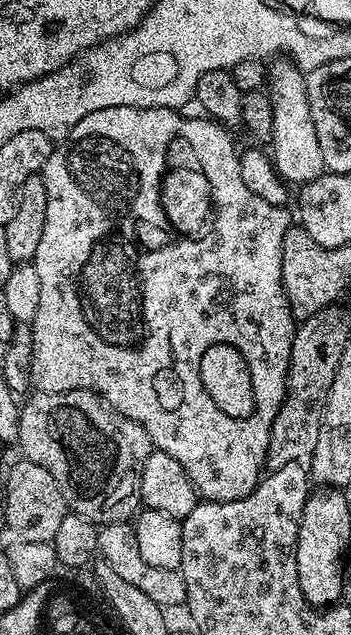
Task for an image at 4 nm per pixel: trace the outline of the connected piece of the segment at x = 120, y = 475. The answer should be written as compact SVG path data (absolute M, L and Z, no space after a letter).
M34 391L30 400L21 404L18 412L17 446L22 446L21 454L37 465L48 469L63 494L67 508L75 515L86 519L106 521L111 518L114 506L126 499L137 488L142 466L152 450L148 433L136 421L124 417L111 407L101 395L92 391L65 391L64 393L44 393Z

